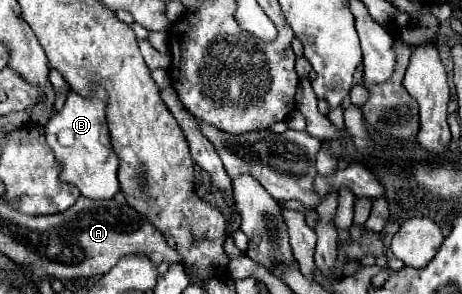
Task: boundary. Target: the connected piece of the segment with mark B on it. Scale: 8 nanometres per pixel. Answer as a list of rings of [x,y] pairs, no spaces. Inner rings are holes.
[[[96,88],[90,96],[68,92],[66,104],[46,124],[46,142],[54,150],[62,164],[62,180],[74,184],[82,196],[92,200],[108,200],[118,190],[118,158],[110,146],[110,134],[106,124],[108,96],[104,88]]]

